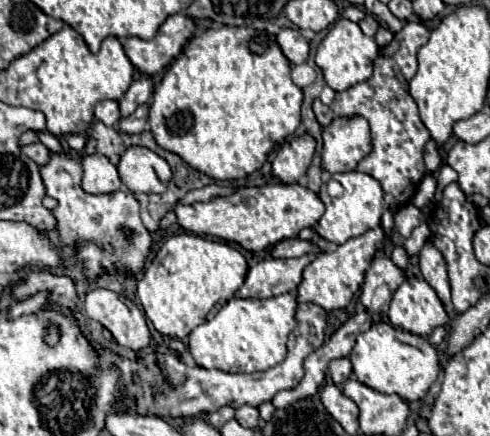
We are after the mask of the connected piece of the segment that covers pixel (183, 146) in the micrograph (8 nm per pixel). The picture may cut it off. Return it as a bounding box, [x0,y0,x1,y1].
[149,27,303,181]

